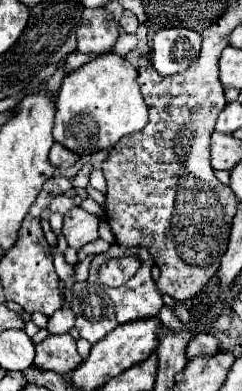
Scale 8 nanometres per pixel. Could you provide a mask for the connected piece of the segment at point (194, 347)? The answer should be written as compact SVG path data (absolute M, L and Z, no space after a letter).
M198 333L186 347L186 361L194 359L194 357L208 357L218 351L220 351L220 347L218 347L218 341L214 339L214 335Z

